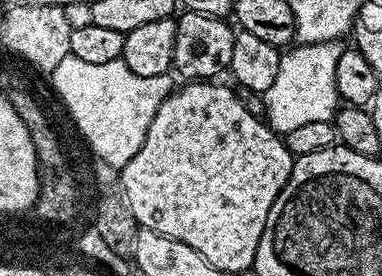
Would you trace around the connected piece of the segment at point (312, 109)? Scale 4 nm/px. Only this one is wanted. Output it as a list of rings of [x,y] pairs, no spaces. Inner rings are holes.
[[[331,39],[325,43],[296,45],[281,54],[278,77],[274,77],[274,85],[262,93],[263,118],[277,135],[286,137],[294,129],[314,121],[331,123],[335,120],[341,97],[334,85],[334,73],[338,57],[342,57],[345,50],[341,40]]]

